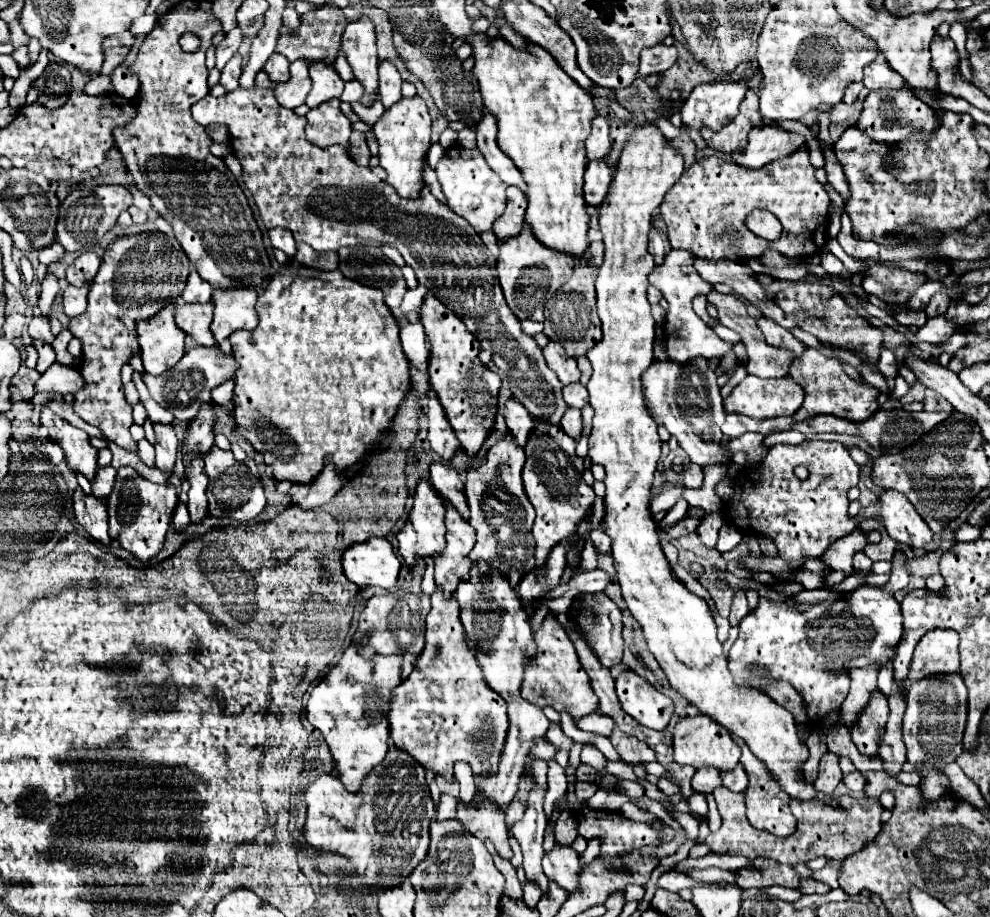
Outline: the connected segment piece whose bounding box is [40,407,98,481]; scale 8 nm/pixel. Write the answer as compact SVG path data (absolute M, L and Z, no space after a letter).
M48 407L42 409L40 423L44 427L48 427L50 439L56 441L64 449L68 467L72 467L72 471L84 473L92 481L94 473L98 469L98 463L96 463L98 451L90 445L90 435L86 431L70 425L68 421L64 421Z

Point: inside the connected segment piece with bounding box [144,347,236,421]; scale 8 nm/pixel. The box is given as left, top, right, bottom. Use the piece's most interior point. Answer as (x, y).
(182, 391)

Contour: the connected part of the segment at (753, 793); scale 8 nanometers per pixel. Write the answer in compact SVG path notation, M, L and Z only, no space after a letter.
M730 733L730 735L736 739L738 747L742 749L740 763L744 763L744 769L748 771L748 777L750 777L750 783L748 783L748 789L746 789L746 807L748 807L746 815L748 815L748 821L750 821L756 829L766 829L766 831L770 831L770 833L774 833L774 835L778 835L778 837L788 837L788 835L792 835L794 829L796 829L796 819L794 819L794 815L790 813L790 807L788 807L790 795L780 789L780 785L778 785L778 781L774 779L772 771L750 751L750 747L744 743L744 739L736 737L734 733Z

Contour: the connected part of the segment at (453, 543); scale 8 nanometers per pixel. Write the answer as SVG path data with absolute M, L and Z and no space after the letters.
M446 503L446 547L434 557L436 583L444 589L446 595L454 595L456 585L462 579L470 577L472 561L468 557L474 547L474 527L470 521L462 519L460 513Z

